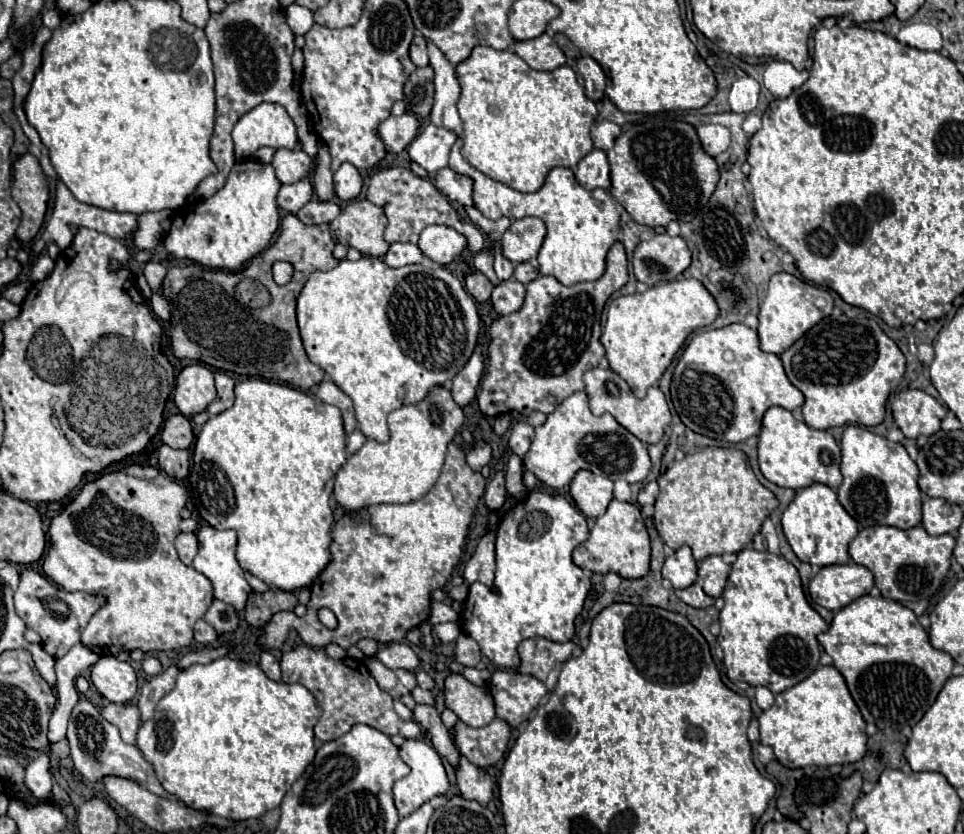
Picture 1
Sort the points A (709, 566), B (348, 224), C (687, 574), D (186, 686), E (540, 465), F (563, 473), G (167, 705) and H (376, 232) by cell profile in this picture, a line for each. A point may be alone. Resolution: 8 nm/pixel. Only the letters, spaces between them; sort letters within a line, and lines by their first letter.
A
B H
C
D G
E F

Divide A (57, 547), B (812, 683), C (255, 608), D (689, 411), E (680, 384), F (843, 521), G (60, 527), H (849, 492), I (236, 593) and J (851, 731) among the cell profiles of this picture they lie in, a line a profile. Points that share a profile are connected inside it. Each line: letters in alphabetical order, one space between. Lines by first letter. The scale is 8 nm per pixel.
A G
B J
C
D E
F
H
I

